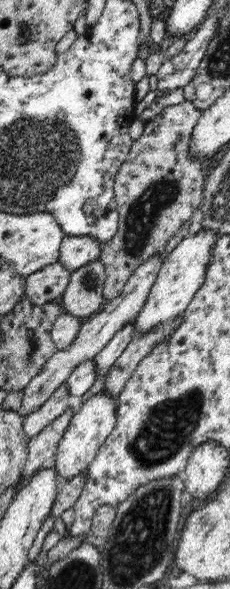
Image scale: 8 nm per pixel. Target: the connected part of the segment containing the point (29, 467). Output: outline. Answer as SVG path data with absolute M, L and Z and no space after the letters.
M68 408L64 414L60 414L56 420L46 425L37 436L29 440L27 445L27 461L22 468L20 479L31 478L43 466L51 463L58 450L58 444L66 432L66 428L70 424L73 415L72 408Z

